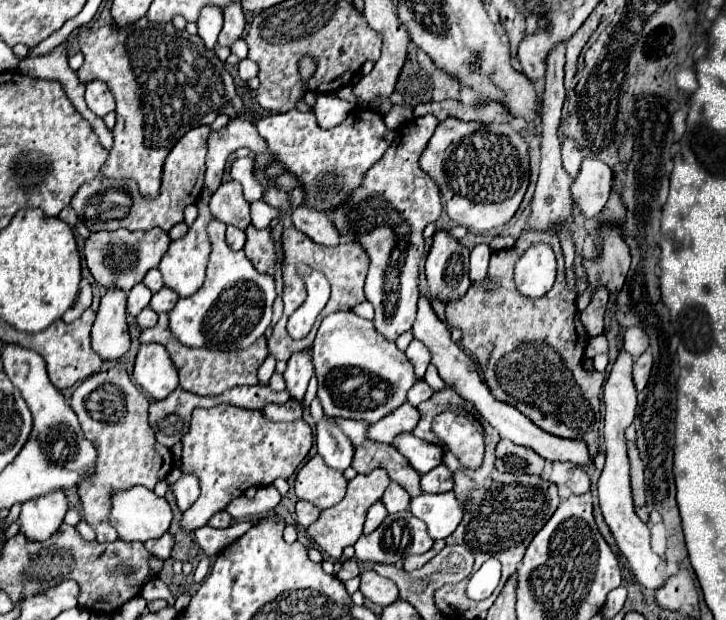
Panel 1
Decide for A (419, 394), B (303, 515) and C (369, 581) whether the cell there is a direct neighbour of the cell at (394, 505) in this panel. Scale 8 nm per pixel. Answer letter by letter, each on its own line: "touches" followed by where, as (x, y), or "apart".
A: apart
B: apart
C: apart

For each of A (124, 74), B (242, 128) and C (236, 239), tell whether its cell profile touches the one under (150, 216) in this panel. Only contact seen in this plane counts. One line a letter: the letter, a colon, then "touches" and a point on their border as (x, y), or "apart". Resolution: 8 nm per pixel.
A: touches (162, 167)
B: touches (206, 141)
C: apart

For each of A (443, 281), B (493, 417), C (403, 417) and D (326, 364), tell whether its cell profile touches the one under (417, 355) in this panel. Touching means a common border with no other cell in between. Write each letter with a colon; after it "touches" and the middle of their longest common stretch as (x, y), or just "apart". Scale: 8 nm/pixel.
A: apart
B: touches (426, 347)
C: apart
D: touches (411, 365)

